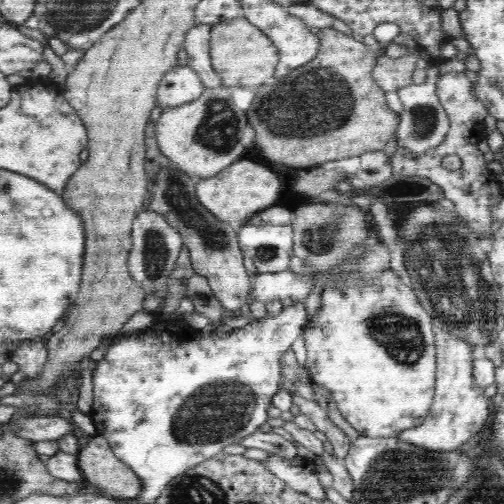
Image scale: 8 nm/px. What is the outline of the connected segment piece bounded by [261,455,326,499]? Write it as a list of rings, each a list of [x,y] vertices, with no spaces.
[[[272,455],[261,462],[272,471],[272,474],[275,474],[295,491],[307,494],[313,499],[326,499],[324,487],[316,475],[320,469],[314,460],[298,455],[290,459]]]

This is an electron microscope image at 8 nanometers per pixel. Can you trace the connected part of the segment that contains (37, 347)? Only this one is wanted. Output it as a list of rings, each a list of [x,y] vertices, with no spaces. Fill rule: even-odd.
[[[40,337],[22,342],[21,346],[14,348],[10,354],[11,362],[14,362],[27,378],[37,378],[44,371],[47,359],[48,352]]]

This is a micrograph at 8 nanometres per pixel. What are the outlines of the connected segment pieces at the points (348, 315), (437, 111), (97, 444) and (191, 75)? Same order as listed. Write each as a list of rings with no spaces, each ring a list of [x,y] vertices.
[[[384,269],[370,281],[352,281],[342,288],[323,290],[320,311],[301,331],[308,354],[305,368],[309,378],[332,391],[342,416],[362,435],[396,437],[404,430],[420,426],[435,397],[437,363],[432,319],[393,269]]]
[[[428,74],[428,78],[421,84],[409,84],[397,90],[398,97],[403,104],[403,119],[397,126],[396,136],[398,147],[419,155],[430,147],[437,147],[446,136],[449,129],[449,118],[437,98],[437,75]]]
[[[90,438],[85,449],[79,450],[78,466],[82,482],[94,486],[96,490],[112,498],[130,499],[143,490],[143,482],[138,475],[115,456],[104,438]]]
[[[176,65],[164,74],[158,86],[156,106],[162,110],[174,109],[195,101],[204,91],[200,77],[190,69],[190,65]]]

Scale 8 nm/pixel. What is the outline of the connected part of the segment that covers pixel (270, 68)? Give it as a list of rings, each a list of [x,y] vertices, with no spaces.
[[[241,15],[213,24],[209,40],[212,66],[225,86],[258,86],[274,76],[279,63],[278,49],[272,39],[246,17]]]

